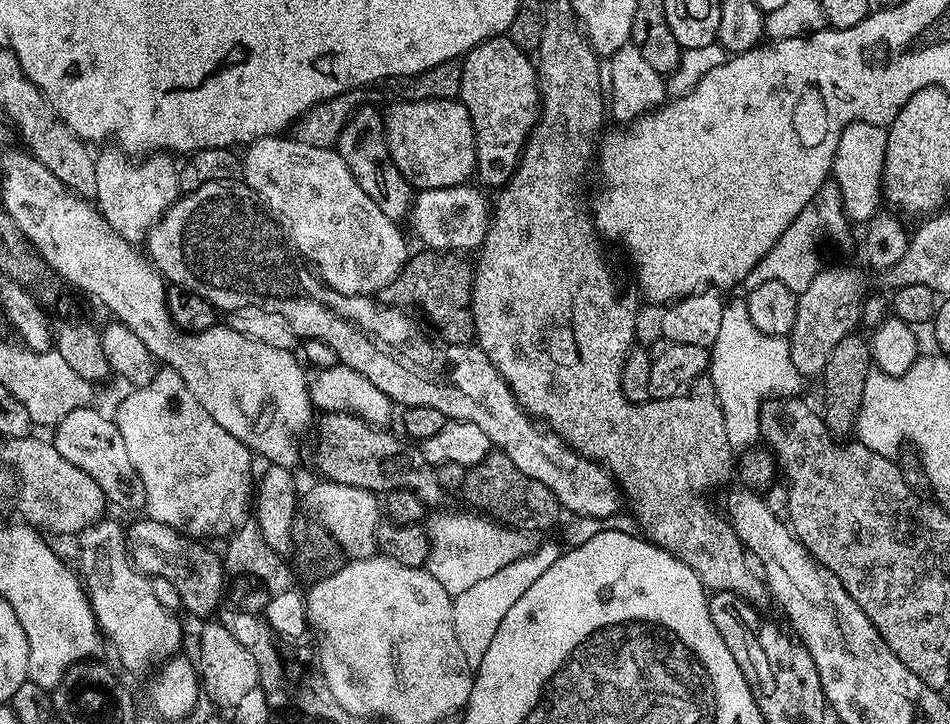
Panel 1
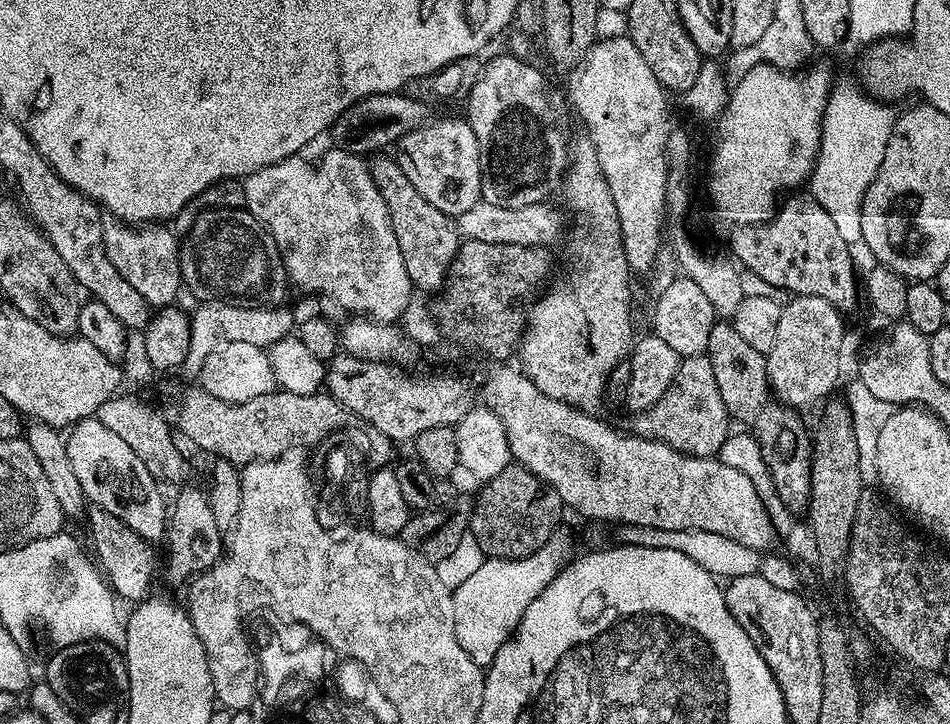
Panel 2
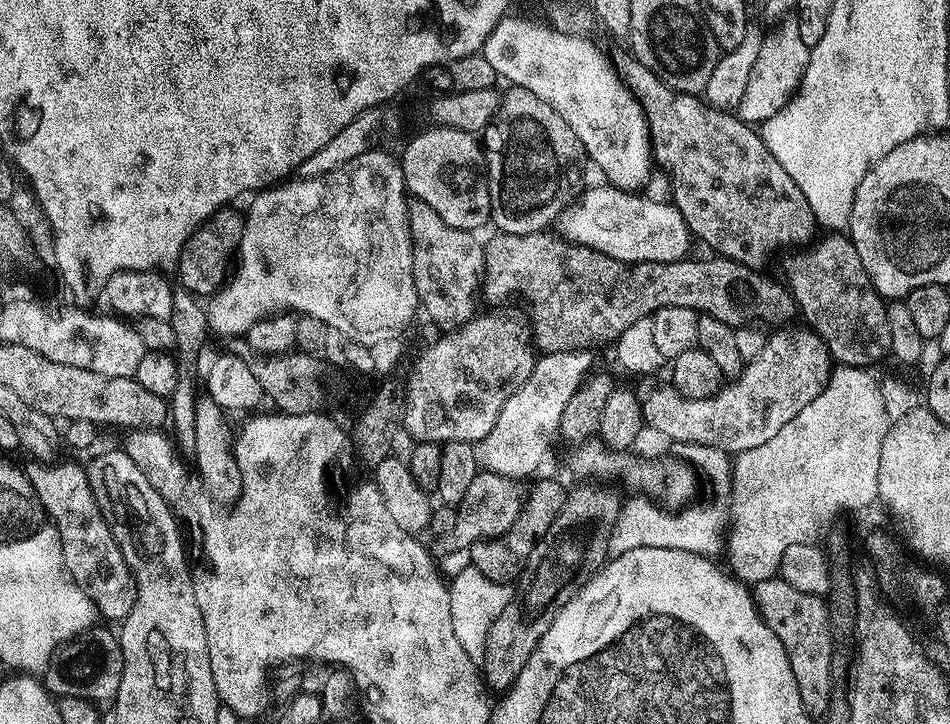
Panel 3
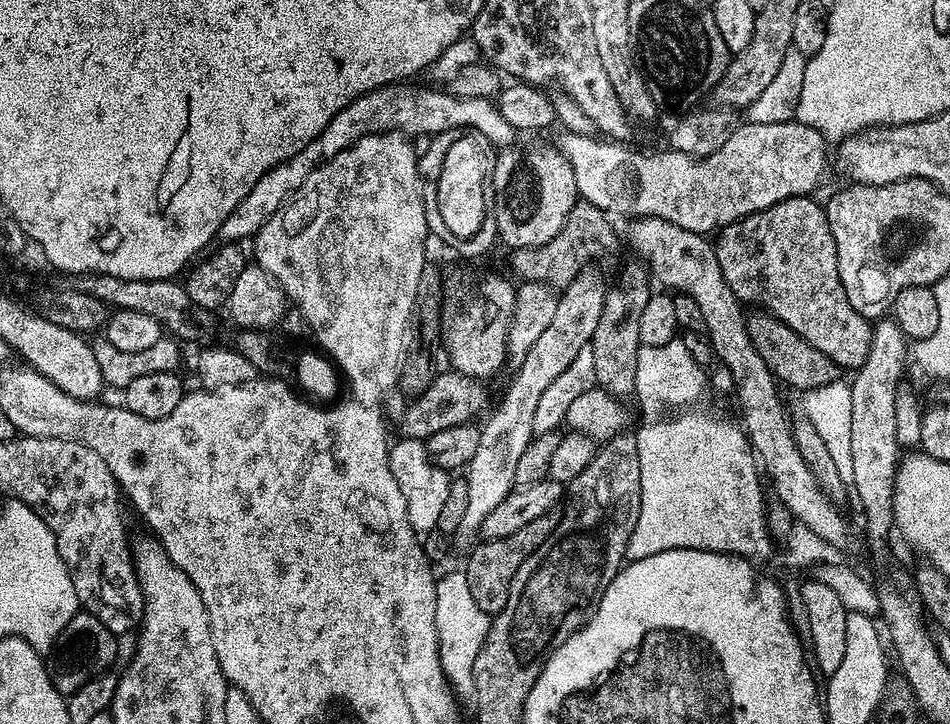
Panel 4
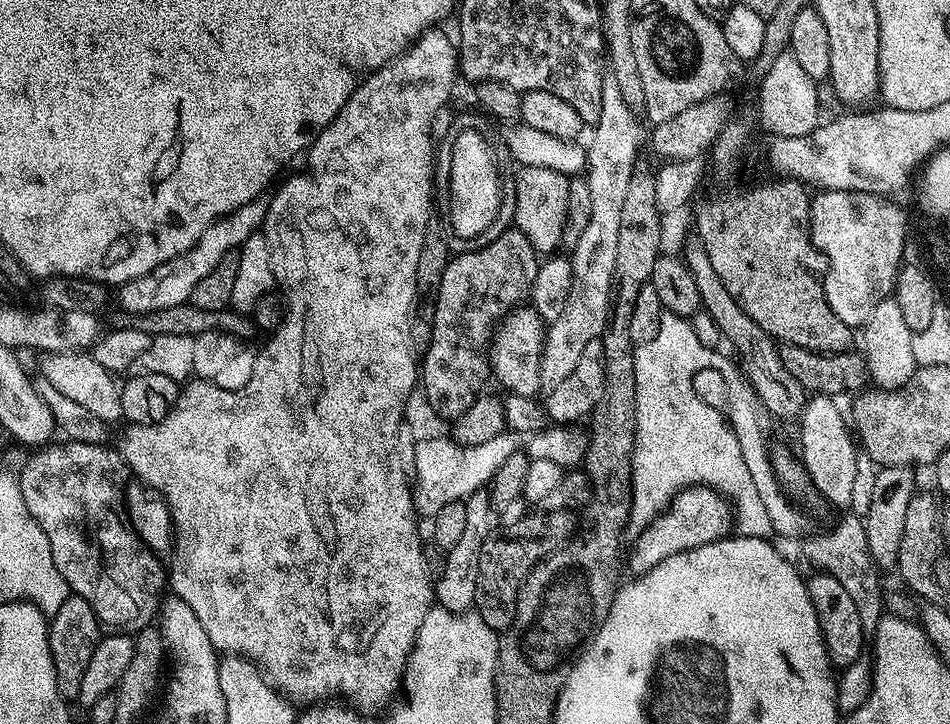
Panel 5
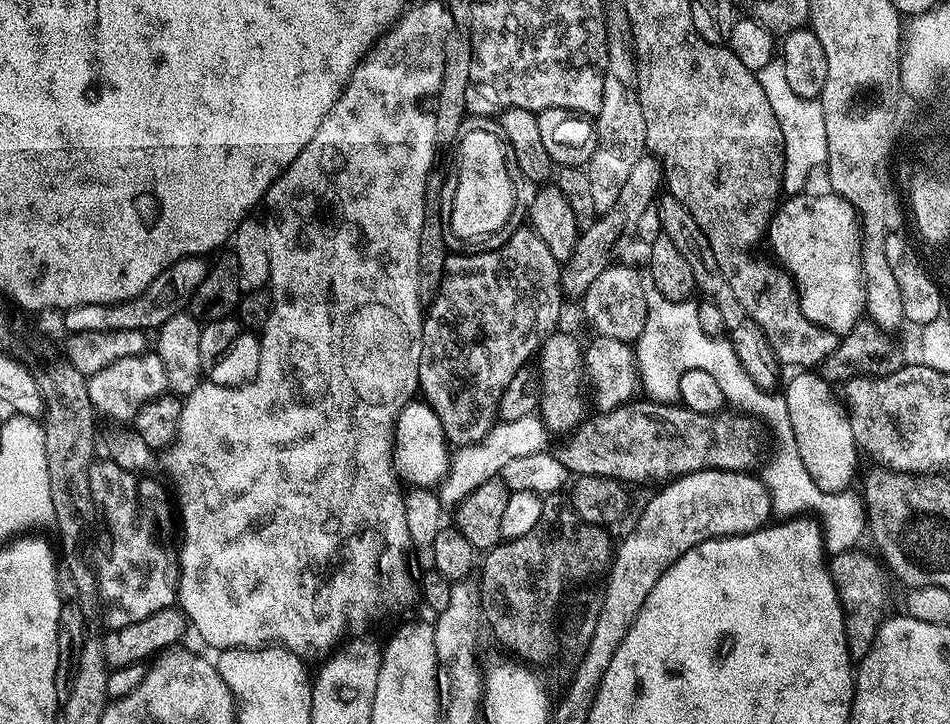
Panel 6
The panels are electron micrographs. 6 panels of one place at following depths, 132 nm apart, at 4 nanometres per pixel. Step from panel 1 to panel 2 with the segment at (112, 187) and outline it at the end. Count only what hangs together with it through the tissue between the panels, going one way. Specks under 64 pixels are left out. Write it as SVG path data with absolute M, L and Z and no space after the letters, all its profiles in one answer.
M104 216L104 249L118 266L122 278L146 298L146 302L153 306L168 306L179 292L182 292L180 278L180 245L177 233L171 227L160 222L153 222L143 226L133 226L125 221L117 220L115 216Z

